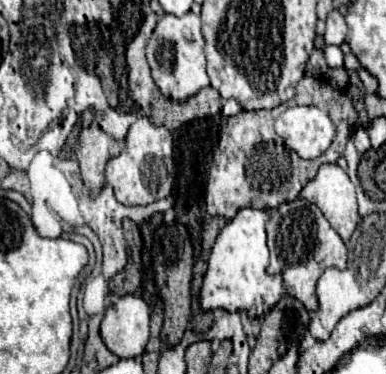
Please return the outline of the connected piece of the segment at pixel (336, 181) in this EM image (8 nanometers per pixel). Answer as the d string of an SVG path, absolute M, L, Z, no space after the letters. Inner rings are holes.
M321 164L317 176L303 186L299 196L317 204L339 236L349 240L361 216L357 214L355 186L339 164Z

